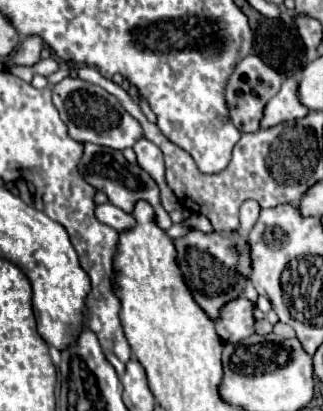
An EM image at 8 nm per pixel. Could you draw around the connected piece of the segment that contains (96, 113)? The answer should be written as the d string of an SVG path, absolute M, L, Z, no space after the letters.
M63 78L51 88L51 94L53 94L53 104L59 110L69 136L81 144L91 142L115 150L125 150L131 148L143 136L139 122L135 122L135 118L131 118L123 110L123 106L119 106L117 98L111 98L111 94L107 94L99 86L91 86L89 82L83 82L79 78L75 80Z

